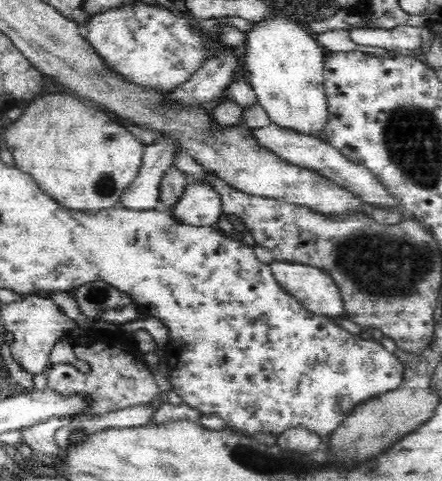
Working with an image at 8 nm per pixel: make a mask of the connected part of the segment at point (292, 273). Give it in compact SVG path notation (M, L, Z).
M280 260L273 261L269 264L269 267L271 268L272 275L278 281L278 285L286 291L286 294L296 299L304 307L304 310L315 315L327 316L331 319L337 318L342 319L342 321L350 321L346 312L344 297L337 282L323 268L282 262Z

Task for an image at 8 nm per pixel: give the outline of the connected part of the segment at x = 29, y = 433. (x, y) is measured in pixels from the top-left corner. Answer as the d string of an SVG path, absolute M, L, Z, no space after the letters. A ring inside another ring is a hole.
M50 417L38 424L28 424L20 428L21 440L35 452L51 457L58 456L60 444L54 443L54 433L66 422L64 417Z

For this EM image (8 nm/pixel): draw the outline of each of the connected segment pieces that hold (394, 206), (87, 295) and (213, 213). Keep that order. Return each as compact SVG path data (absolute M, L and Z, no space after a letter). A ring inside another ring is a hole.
M270 124L266 128L254 129L253 133L262 146L269 148L289 163L295 164L300 168L316 171L318 175L328 179L336 187L350 192L350 195L354 195L361 203L372 205L374 209L382 209L382 211L388 213L394 211L394 213L400 215L401 220L407 221L405 204L402 204L401 200L398 200L396 196L392 196L389 188L385 185L386 182L383 182L375 172L372 172L363 164L350 160L350 157L342 154L340 150L334 148L328 141L324 141L320 135L298 132L297 130L283 128L276 124Z
M94 281L93 283L88 283L71 291L73 298L76 300L76 304L78 304L78 310L80 310L80 314L84 316L84 318L90 318L93 321L102 321L99 320L98 316L102 314L102 312L108 312L108 310L118 310L118 308L122 308L122 306L126 306L130 304L131 300L128 295L113 289L110 285L102 281Z
M187 181L176 204L170 207L170 215L185 225L215 227L221 215L220 206L218 195L208 185Z

